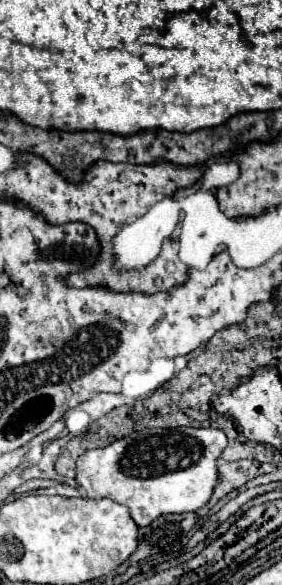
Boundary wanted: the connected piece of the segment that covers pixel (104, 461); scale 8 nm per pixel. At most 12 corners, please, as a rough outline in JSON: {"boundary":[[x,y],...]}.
{"boundary":[[143,429],[77,459],[139,527],[199,511],[227,435]]}

